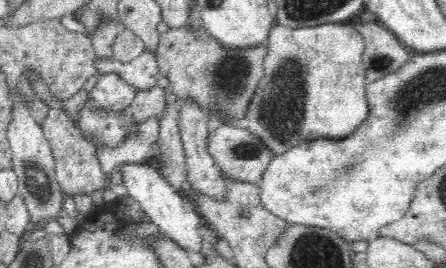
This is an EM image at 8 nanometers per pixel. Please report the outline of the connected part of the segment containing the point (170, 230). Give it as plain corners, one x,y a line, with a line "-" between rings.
126,162
126,164
120,164
118,170
121,182
127,188
127,195
140,203
149,220
154,222
165,236
183,249
194,250
194,252
202,250
202,234
200,234
200,228
204,226
202,215
196,211
188,211
184,207
184,195
172,188
153,163

